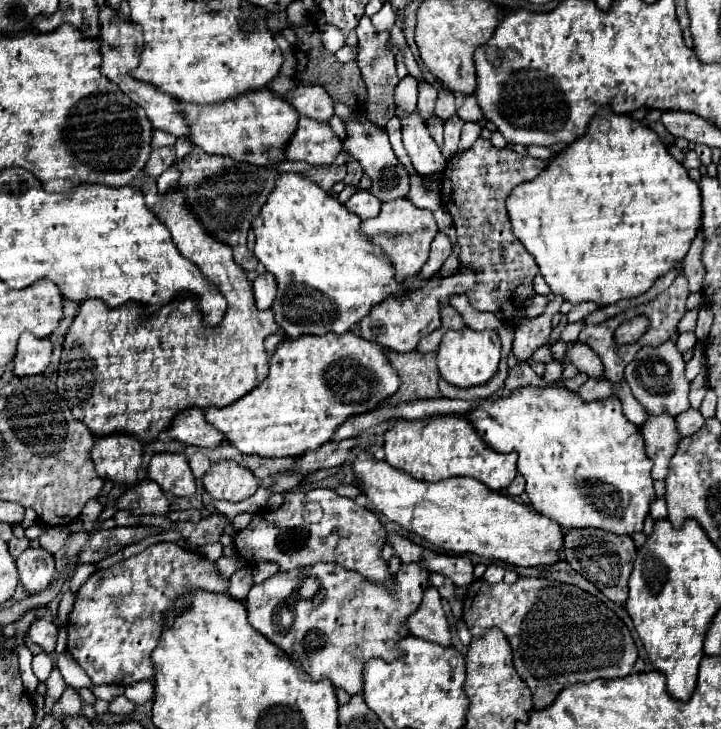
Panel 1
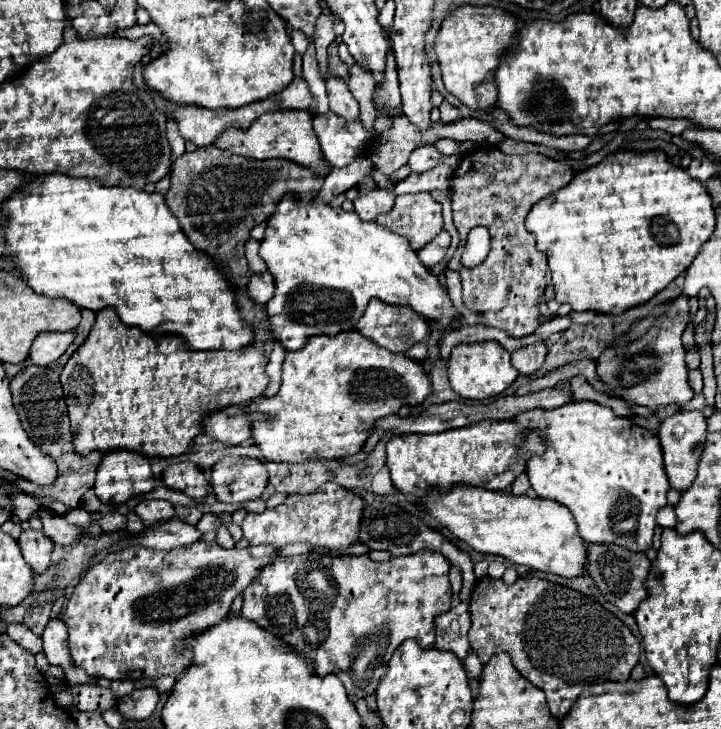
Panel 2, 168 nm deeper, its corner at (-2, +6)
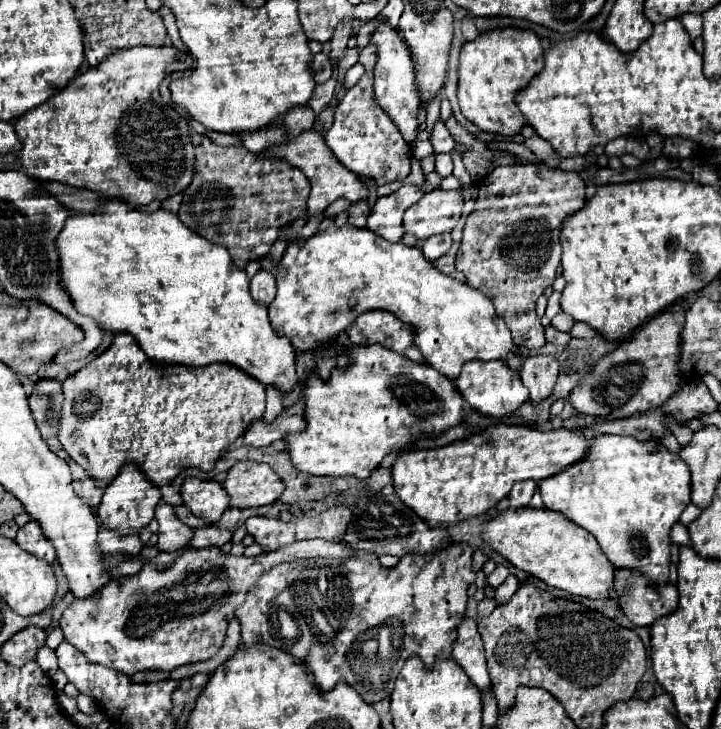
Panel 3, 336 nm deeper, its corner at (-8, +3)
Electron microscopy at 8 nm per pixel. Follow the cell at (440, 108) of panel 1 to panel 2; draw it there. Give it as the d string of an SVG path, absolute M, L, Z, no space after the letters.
M442 102L442 106L440 106L440 122L442 124L452 124L452 122L456 122L456 120L460 120L462 116L460 116L460 110L458 108L454 108L452 104L448 104L448 102Z

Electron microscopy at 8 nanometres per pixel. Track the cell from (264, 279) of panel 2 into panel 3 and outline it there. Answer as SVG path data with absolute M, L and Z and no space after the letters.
M260 269L252 281L250 281L250 293L254 297L256 303L262 303L264 307L268 307L276 295L276 279L270 271Z

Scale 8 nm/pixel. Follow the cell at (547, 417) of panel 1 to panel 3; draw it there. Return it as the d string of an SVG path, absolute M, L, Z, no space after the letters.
M582 427L590 443L586 459L566 467L550 479L538 481L546 509L564 513L576 525L596 537L614 567L638 569L656 583L668 581L670 527L690 503L688 465L674 465L672 455L660 441L640 441L622 435L600 435Z

